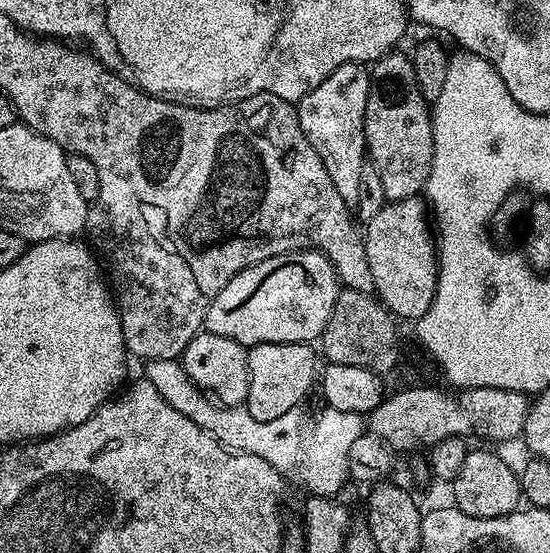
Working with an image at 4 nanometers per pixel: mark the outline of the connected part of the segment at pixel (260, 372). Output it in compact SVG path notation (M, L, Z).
M267 342L254 344L248 349L249 385L244 408L249 411L255 422L275 422L287 410L301 408L308 398L309 391L314 391L319 378L319 352L312 343Z

